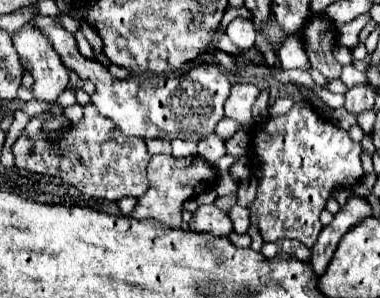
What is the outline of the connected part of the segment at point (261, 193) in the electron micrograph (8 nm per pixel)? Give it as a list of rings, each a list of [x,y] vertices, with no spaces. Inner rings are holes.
[[[304,100],[296,102],[290,112],[276,116],[276,118],[266,118],[266,122],[260,124],[260,128],[252,136],[252,158],[256,166],[260,168],[258,176],[258,190],[256,190],[256,200],[250,204],[250,224],[256,226],[264,238],[264,242],[276,242],[282,238],[292,238],[300,240],[308,248],[314,246],[322,222],[320,222],[320,212],[324,210],[324,204],[332,190],[336,186],[348,186],[356,184],[362,176],[362,146],[354,140],[350,140],[348,132],[338,128],[334,122],[326,120],[320,112],[316,112],[310,104]]]

